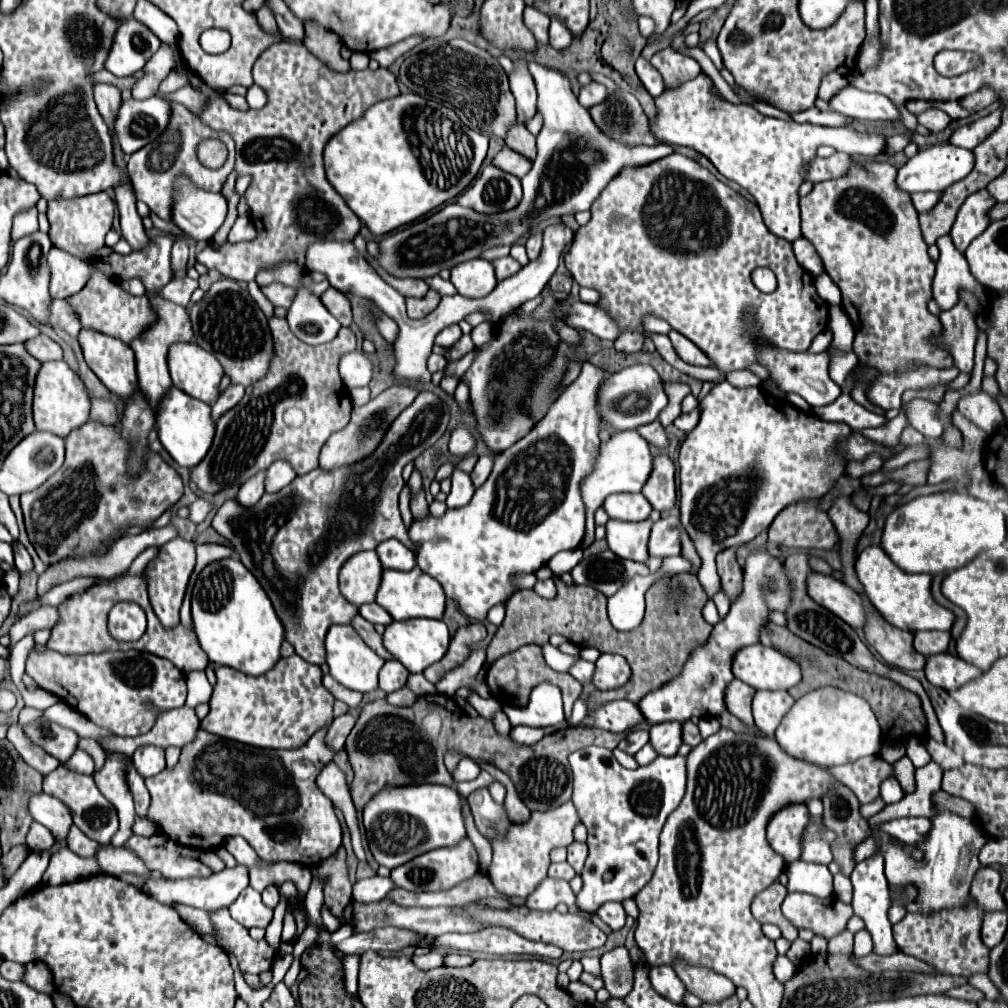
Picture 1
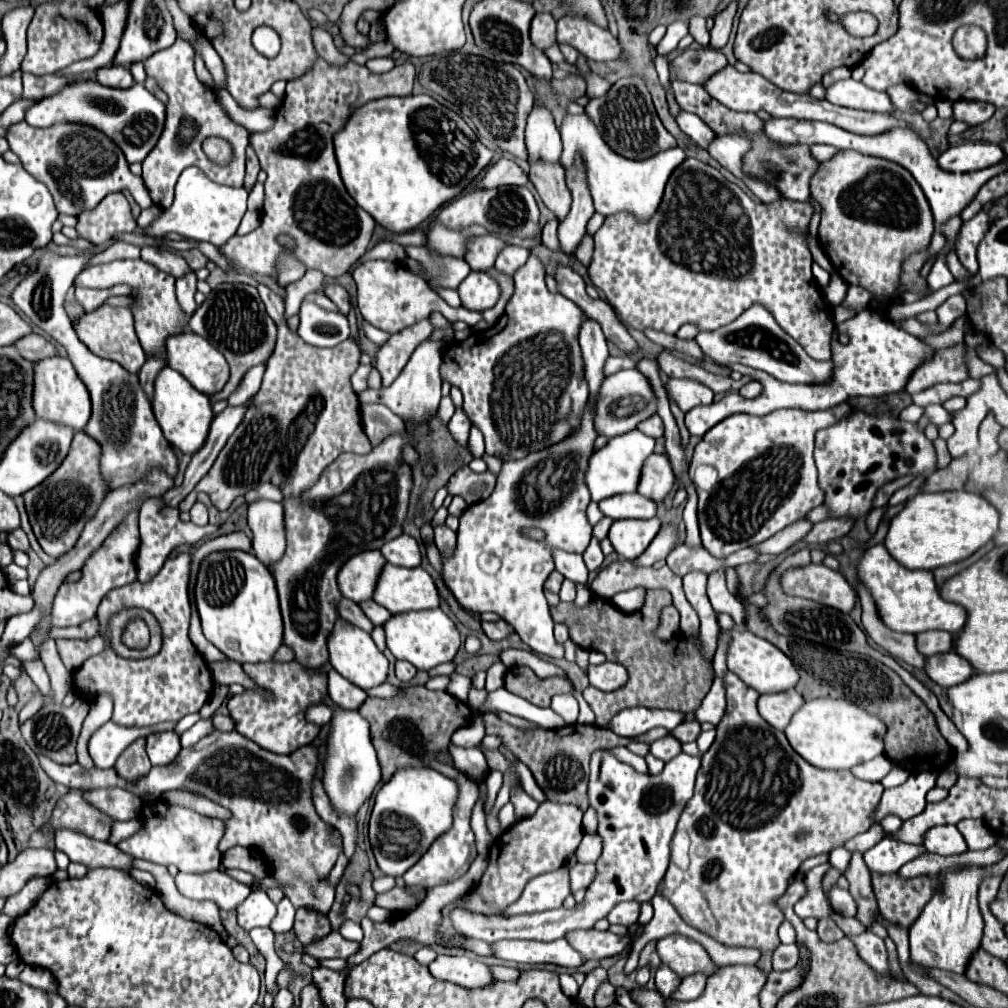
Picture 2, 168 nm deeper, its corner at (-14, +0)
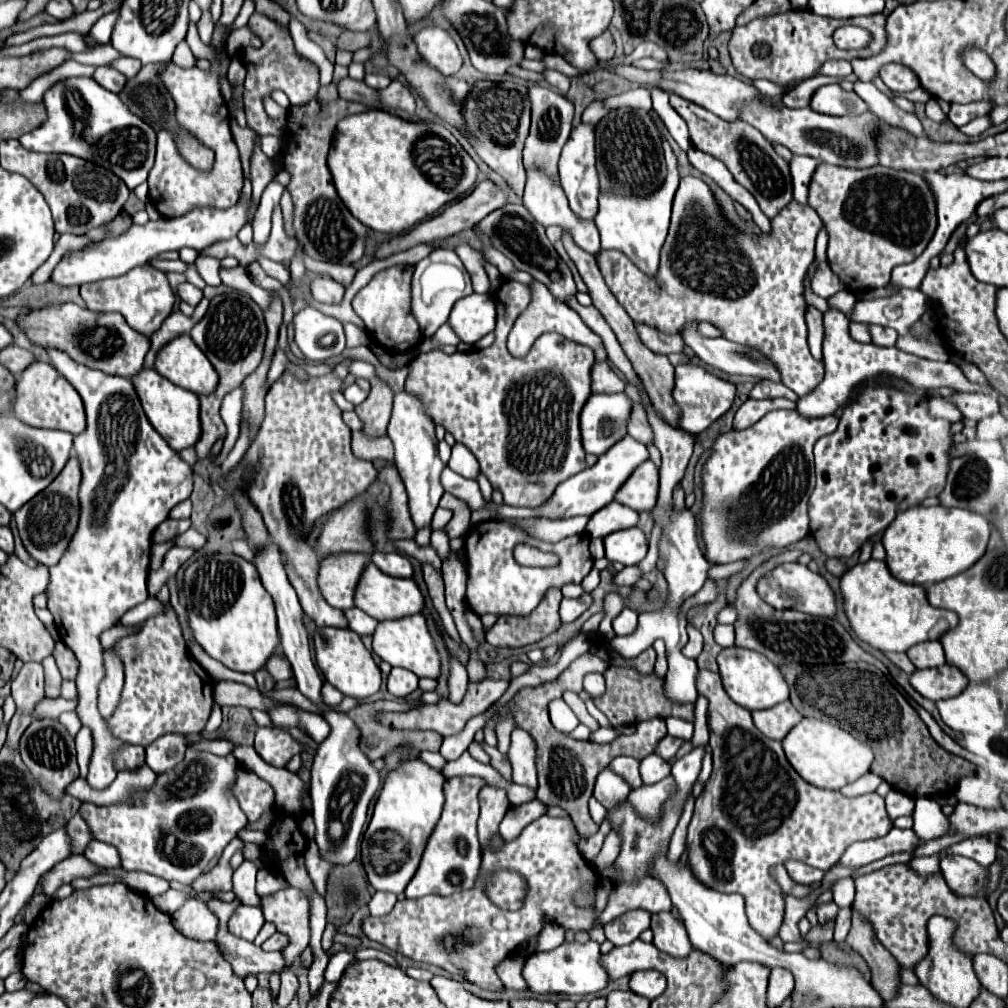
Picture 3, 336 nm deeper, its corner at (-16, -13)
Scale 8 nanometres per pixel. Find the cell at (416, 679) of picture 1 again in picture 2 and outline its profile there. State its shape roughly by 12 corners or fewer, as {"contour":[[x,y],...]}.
{"contour":[[390,682],[366,690],[370,696],[396,698],[404,688]]}

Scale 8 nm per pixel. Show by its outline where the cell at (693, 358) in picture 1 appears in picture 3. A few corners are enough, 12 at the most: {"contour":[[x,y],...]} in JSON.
{"contour":[[838,309],[824,313],[824,381],[798,399],[832,415],[852,389],[892,375],[918,389],[988,393],[958,365],[858,343]]}

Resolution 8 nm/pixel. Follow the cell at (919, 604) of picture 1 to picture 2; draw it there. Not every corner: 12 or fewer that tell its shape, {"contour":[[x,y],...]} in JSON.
{"contour":[[884,544],[858,576],[896,632],[960,632],[962,606],[946,602],[930,570],[908,570]]}

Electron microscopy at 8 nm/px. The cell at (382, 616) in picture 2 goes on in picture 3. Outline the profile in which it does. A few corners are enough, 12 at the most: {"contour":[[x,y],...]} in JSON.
{"contour":[[356,607],[346,609],[348,627],[358,635],[372,635],[376,619]]}

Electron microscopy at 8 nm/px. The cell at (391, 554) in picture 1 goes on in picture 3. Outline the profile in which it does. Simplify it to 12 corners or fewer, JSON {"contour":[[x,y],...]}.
{"contour":[[374,553],[372,563],[392,577],[412,577],[406,555]]}

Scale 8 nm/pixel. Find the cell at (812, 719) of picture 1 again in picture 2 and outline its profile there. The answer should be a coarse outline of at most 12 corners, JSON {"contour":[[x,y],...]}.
{"contour":[[846,698],[806,702],[786,726],[812,766],[884,754],[886,724]]}

